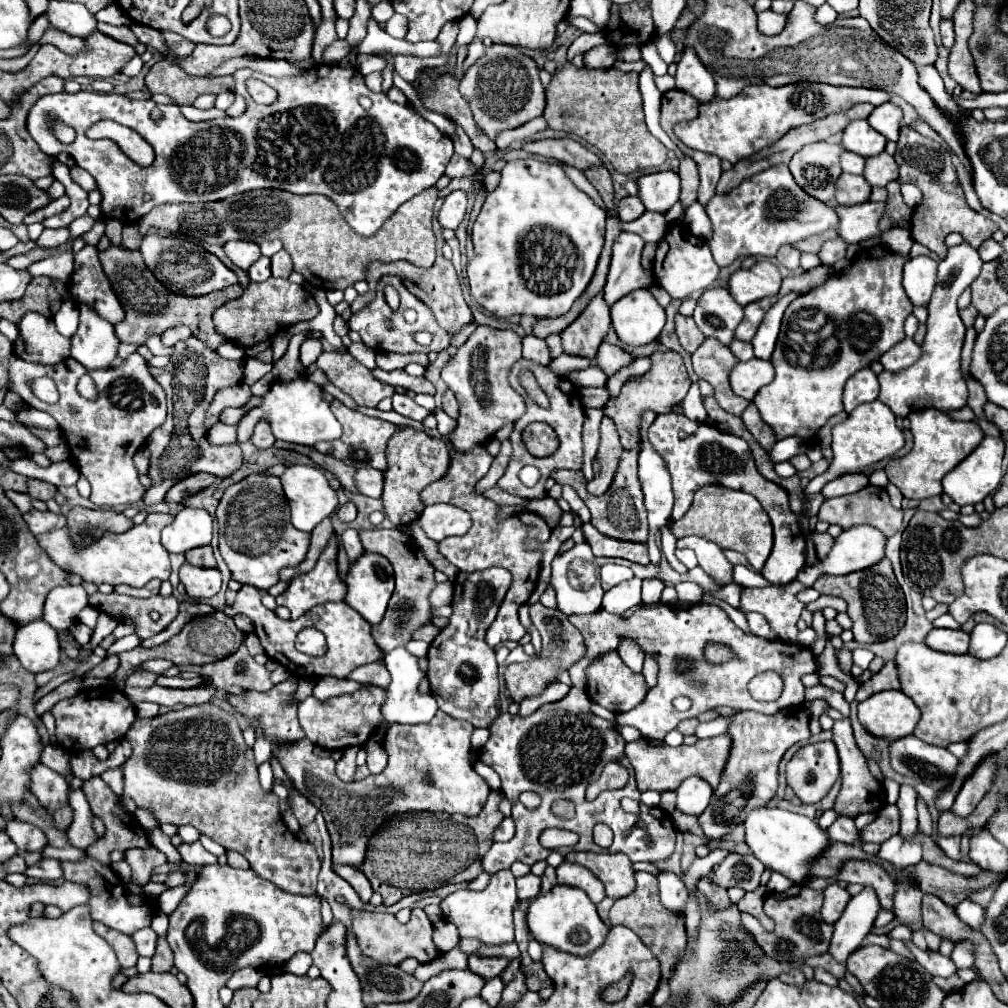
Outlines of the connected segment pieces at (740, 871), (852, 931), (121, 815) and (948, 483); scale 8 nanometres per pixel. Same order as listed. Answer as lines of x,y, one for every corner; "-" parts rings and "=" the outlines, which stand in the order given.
731,854
719,864
719,868
711,872
711,878
723,888
739,886
749,892
759,886
763,870
765,866
761,866
753,854
=
869,888
851,898
843,916
835,922
835,932
829,946
829,954
837,962
845,962
847,956
861,946
863,938
873,928
879,910
881,906
877,902
877,894
=
93,776
93,778
89,778
87,782
83,782
83,788
81,788
81,790
85,792
87,802
89,802
93,814
95,814
99,820
103,820
103,824
105,824
105,834
103,834
103,838
101,838
97,844
93,844
93,846
87,848
87,854
89,854
91,858
99,860
101,864
109,864
109,854
111,854
113,850
125,852
125,850
129,850
129,848
151,848
151,842
149,842
149,838
147,838
145,828
137,822
137,818
133,818
133,814
125,812
125,810
119,806
119,796
117,796
99,776
=
985,436
983,442
963,462
959,462
951,472
945,474
945,478
943,478
943,493
949,494
953,498
953,502
959,504
959,506
983,502
985,496
989,496
991,492
997,490
997,486
999,486
999,482
1003,478
1003,468
1001,468
1003,450
1005,450
1003,438

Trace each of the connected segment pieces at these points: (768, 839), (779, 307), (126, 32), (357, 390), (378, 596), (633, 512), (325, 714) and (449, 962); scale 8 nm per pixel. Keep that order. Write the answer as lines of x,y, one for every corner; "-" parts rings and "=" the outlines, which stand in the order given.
779,808
753,810
753,812
749,812
749,816
745,818
743,824
745,824
745,842
751,848
751,852
769,870
783,874
785,878
789,878
795,884
805,884
809,880
809,866
817,858
821,858
821,854
831,844
827,838
827,832
821,830
815,824
815,820
795,814
795,812
779,810
=
797,294
783,296
783,298
765,314
765,318
763,318
763,322
761,322
755,338
751,340
757,358
761,358
761,360
769,360
769,358
771,358
773,348
775,348
775,342
777,342
777,336
779,336
781,318
783,318
783,312
785,312
785,308
789,306
791,298
797,298
=
99,22
99,26
97,26
97,28
99,28
99,32
107,34
107,36
111,36
111,38
115,38
115,40
127,42
127,44
131,44
131,46
139,44
137,36
131,32
131,28
129,28
129,26
111,26
111,24
=
323,351
317,358
316,366
329,376
331,384
349,394
359,406
375,408
383,398
395,394
393,386
375,380
369,368
365,368
347,352
=
365,552
347,574
345,602
369,624
379,624
393,594
393,568
387,558
=
625,450
621,456
615,480
603,496
593,496
585,488
575,488
579,498
591,510
591,524
605,536
627,542
647,542
647,510
643,506
643,492
637,478
637,450
=
363,686
355,690
353,694
343,694
329,698
325,702
317,700
315,696
305,698
299,704
299,724
305,732
305,736
315,744
325,750
343,750
351,746
365,746
371,736
377,732
377,728
383,724
383,714
381,706
387,698
385,688
377,686
=
453,948
451,952
441,954
437,960
419,966
413,974
425,982
431,976
437,976
437,974
441,974
445,970
465,970
465,968
467,968
467,956
461,954
457,948

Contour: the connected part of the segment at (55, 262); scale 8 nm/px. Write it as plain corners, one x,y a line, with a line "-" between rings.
71,252
39,260
27,268
27,272
31,276
49,276
49,278
57,278
61,282
67,282
71,270
73,270
73,254

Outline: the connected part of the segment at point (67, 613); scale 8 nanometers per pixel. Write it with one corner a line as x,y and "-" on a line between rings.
65,584
57,586
49,592
45,610
43,610
43,620
51,624
55,630
67,630
71,624
77,622
77,614
89,604
87,590
79,584

